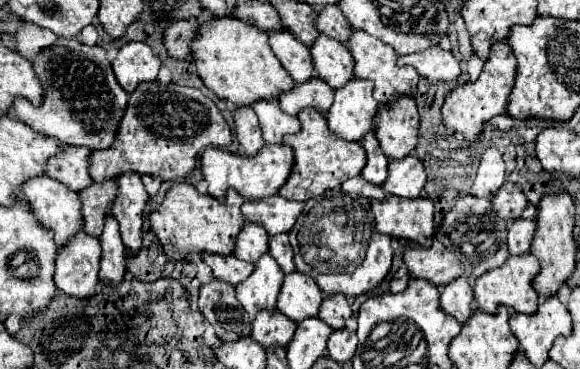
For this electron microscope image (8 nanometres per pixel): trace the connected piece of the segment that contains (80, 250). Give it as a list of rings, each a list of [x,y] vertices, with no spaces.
[[[78,230],[56,256],[56,286],[78,298],[88,298],[96,294],[98,282],[98,262],[100,262],[100,242],[98,238]]]

